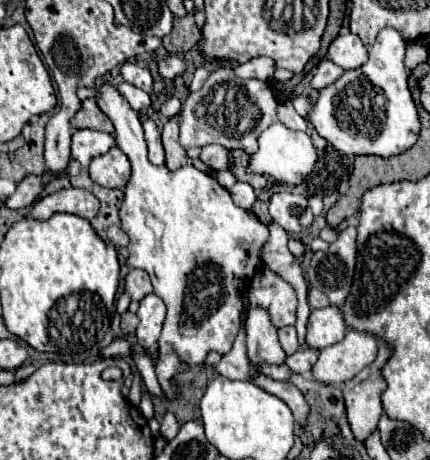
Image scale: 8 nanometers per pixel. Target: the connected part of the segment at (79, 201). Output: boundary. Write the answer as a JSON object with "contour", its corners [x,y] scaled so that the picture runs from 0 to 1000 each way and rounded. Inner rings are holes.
{"contour":[[[147,411],[86,433],[63,472],[105,480],[123,463],[170,463],[193,476],[216,476],[230,459],[230,433],[202,411]]]}

